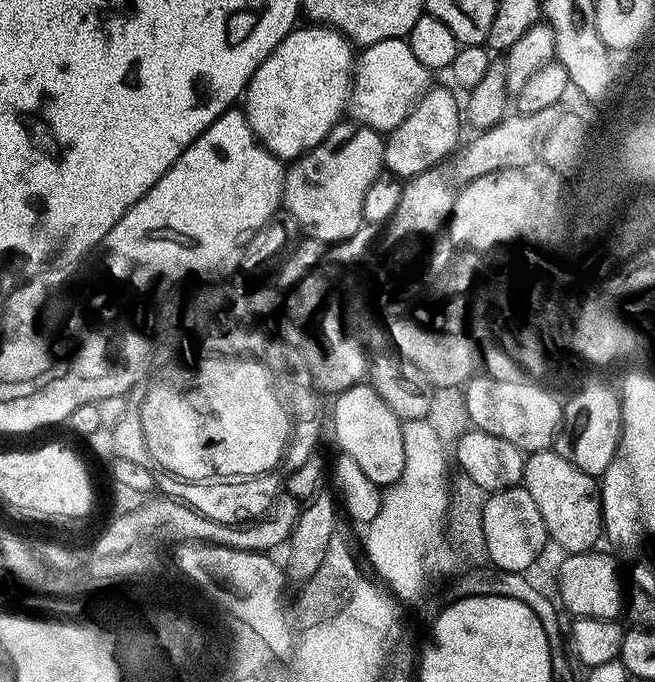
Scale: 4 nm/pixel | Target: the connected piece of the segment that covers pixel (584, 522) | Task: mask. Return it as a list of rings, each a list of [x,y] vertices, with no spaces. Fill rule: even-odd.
[[[556,450],[533,452],[527,457],[524,469],[523,487],[528,489],[530,498],[538,502],[538,510],[542,514],[542,522],[546,526],[549,537],[565,548],[568,554],[574,552],[591,552],[602,540],[604,532],[604,506],[600,503],[597,477],[584,473],[582,469],[571,463],[567,455],[559,456]]]

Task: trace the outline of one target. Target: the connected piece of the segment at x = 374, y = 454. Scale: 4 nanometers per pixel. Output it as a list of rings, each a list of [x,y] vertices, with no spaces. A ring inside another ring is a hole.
[[[365,382],[356,384],[353,388],[343,389],[339,393],[336,404],[331,409],[330,428],[336,431],[336,440],[340,443],[340,452],[343,455],[354,458],[358,466],[362,466],[362,471],[366,473],[366,478],[378,486],[396,484],[402,478],[404,467],[406,466],[406,446],[404,445],[404,426],[396,411],[384,400],[371,383]]]

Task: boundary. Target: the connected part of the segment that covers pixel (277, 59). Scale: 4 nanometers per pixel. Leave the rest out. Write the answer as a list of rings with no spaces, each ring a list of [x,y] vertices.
[[[308,27],[312,28],[293,28],[286,38],[282,38],[282,42],[270,50],[268,57],[250,74],[250,82],[246,82],[234,108],[234,115],[250,138],[254,150],[274,165],[279,165],[280,160],[295,160],[328,137],[328,133],[341,123],[345,115],[348,94],[354,83],[353,45],[333,28]]]

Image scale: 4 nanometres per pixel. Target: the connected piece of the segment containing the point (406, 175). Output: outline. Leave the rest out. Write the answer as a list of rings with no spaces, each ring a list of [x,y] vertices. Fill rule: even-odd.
[[[438,84],[437,87],[432,86],[429,87],[427,92],[424,92],[423,95],[417,100],[415,106],[412,108],[410,114],[407,115],[407,118],[401,122],[401,124],[393,130],[392,133],[389,133],[387,135],[387,138],[385,139],[385,144],[384,144],[384,152],[383,152],[383,160],[384,160],[384,168],[393,176],[396,177],[397,179],[400,180],[409,180],[412,179],[413,177],[417,176],[420,173],[424,173],[426,169],[430,169],[433,167],[437,167],[441,162],[440,160],[444,159],[445,160],[457,149],[457,142],[458,142],[458,136],[460,134],[460,124],[462,128],[462,120],[460,117],[460,104],[459,101],[457,100],[457,97],[455,96],[455,93],[452,92],[451,89],[444,87],[443,85]]]

